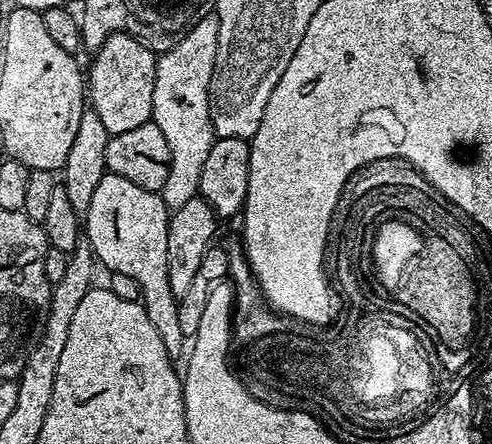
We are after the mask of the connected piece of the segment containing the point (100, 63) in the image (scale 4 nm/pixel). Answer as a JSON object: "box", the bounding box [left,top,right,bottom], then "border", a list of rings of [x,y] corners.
{"box":[88,33,158,133],"border":[[[111,33],[108,39],[93,54],[94,62],[88,69],[88,105],[96,115],[100,115],[100,123],[111,133],[123,133],[140,127],[140,123],[148,123],[152,120],[152,91],[156,83],[156,67],[158,57],[154,50],[145,42],[131,37],[128,33]]]}

